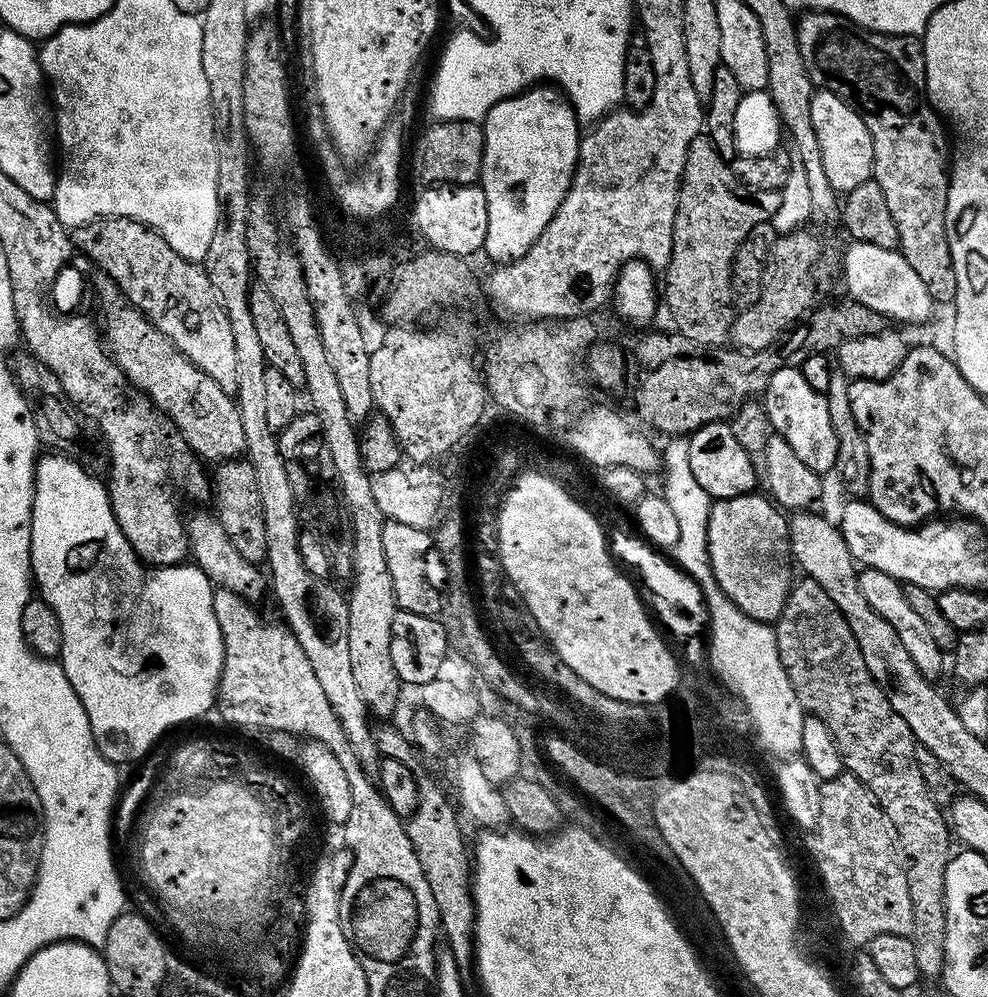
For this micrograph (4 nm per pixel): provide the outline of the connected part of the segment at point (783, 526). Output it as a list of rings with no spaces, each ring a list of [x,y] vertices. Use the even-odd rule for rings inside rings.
[[[758,492],[713,501],[707,523],[708,556],[720,589],[752,620],[776,621],[791,589],[787,517]]]

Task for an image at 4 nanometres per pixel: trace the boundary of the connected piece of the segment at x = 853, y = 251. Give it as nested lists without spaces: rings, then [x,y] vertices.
[[[852,242],[849,245],[844,256],[842,252],[842,272],[844,268],[844,284],[851,299],[862,302],[862,306],[870,306],[870,310],[881,312],[889,321],[924,324],[931,318],[934,307],[932,296],[922,278],[914,274],[914,266],[906,262],[900,251],[867,242]]]

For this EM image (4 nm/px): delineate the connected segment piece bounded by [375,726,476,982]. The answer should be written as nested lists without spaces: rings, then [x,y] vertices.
[[[384,726],[377,727],[375,733],[376,745],[381,755],[402,762],[415,775],[419,802],[407,819],[405,825],[407,836],[414,846],[419,865],[426,874],[426,882],[429,883],[430,892],[434,896],[435,906],[439,912],[440,928],[443,937],[445,934],[448,940],[447,949],[454,954],[460,979],[469,981],[474,974],[476,908],[471,888],[472,860],[469,849],[467,852],[464,844],[460,822],[454,810],[455,803],[450,802],[441,786],[420,765],[421,757],[404,732],[402,734],[392,726]]]

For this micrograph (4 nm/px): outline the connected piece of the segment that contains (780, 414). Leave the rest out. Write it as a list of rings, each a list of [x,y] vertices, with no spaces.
[[[796,366],[779,368],[770,374],[770,382],[762,393],[762,403],[771,431],[790,442],[794,454],[806,462],[810,470],[818,474],[832,472],[836,466],[838,438],[834,438],[834,426],[830,422],[828,398],[823,391],[815,389]]]

